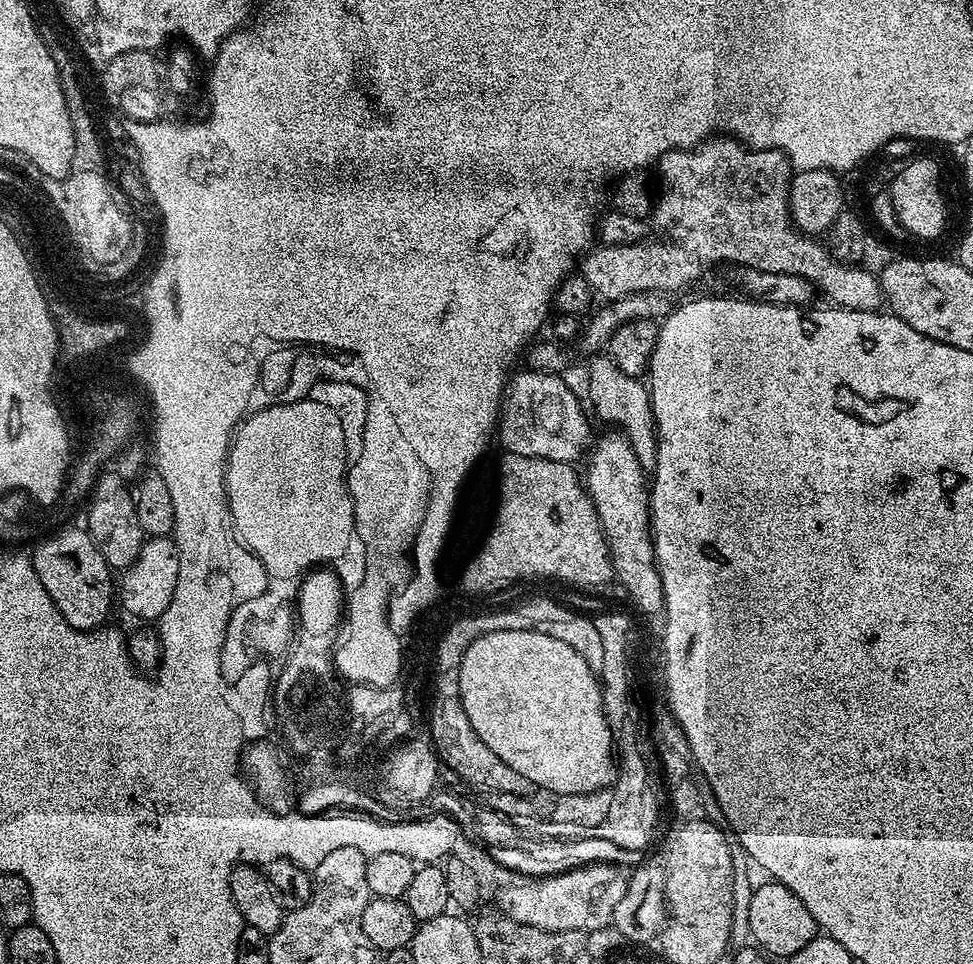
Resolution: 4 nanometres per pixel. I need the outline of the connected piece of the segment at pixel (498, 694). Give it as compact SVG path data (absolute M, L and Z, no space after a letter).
M513 626L490 634L482 634L470 642L462 654L460 697L474 726L474 734L522 778L530 778L537 789L554 794L582 794L607 789L614 780L614 745L611 728L604 716L603 694L597 673L586 666L586 658L566 642Z

